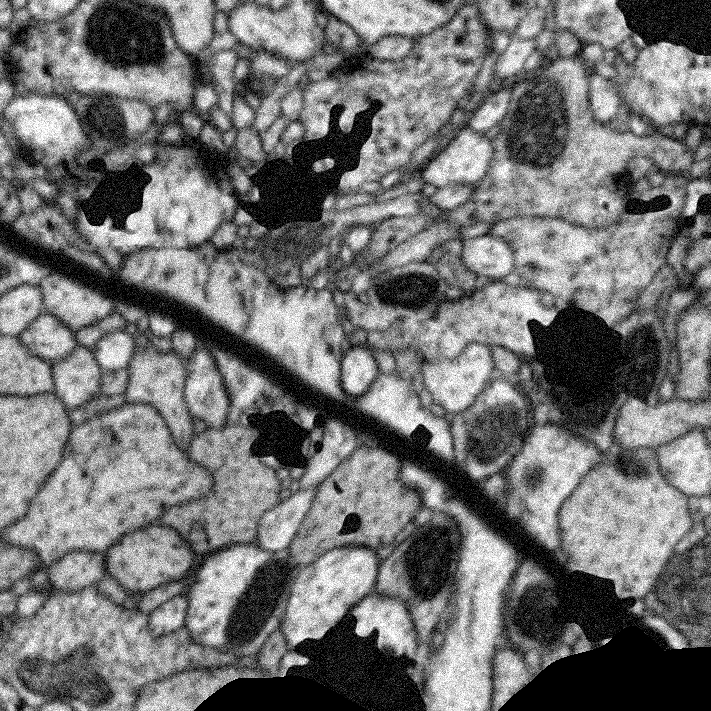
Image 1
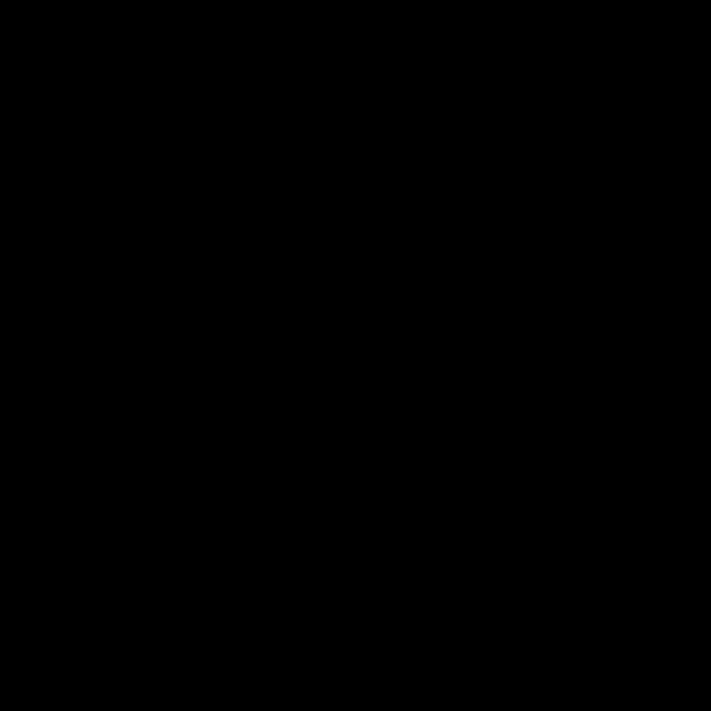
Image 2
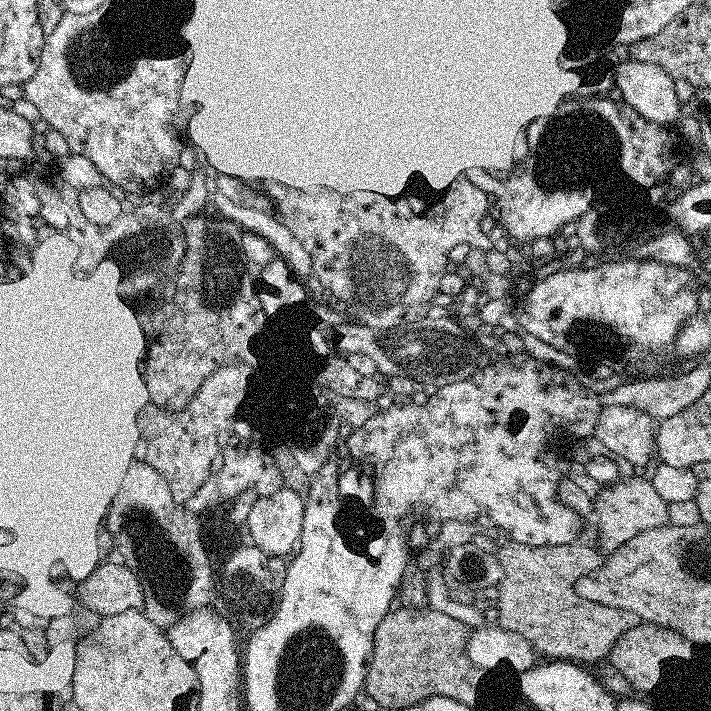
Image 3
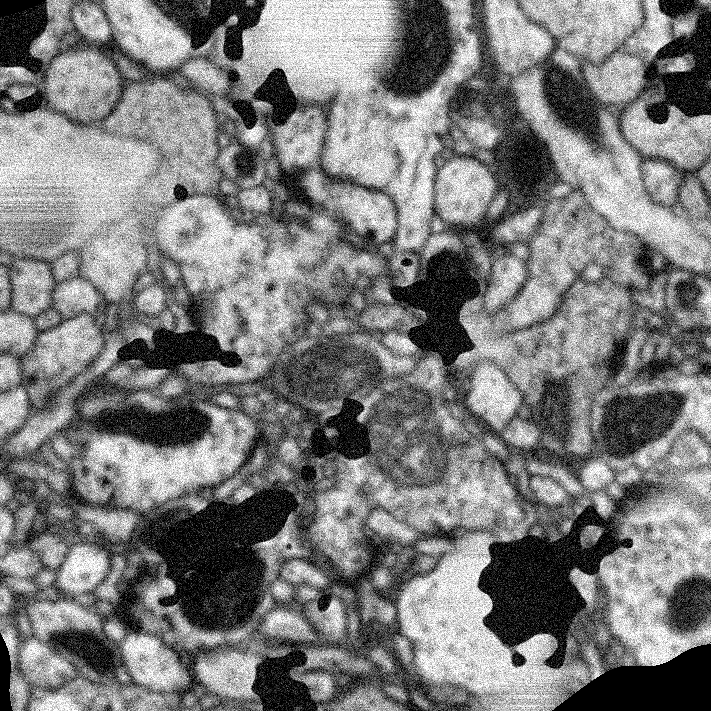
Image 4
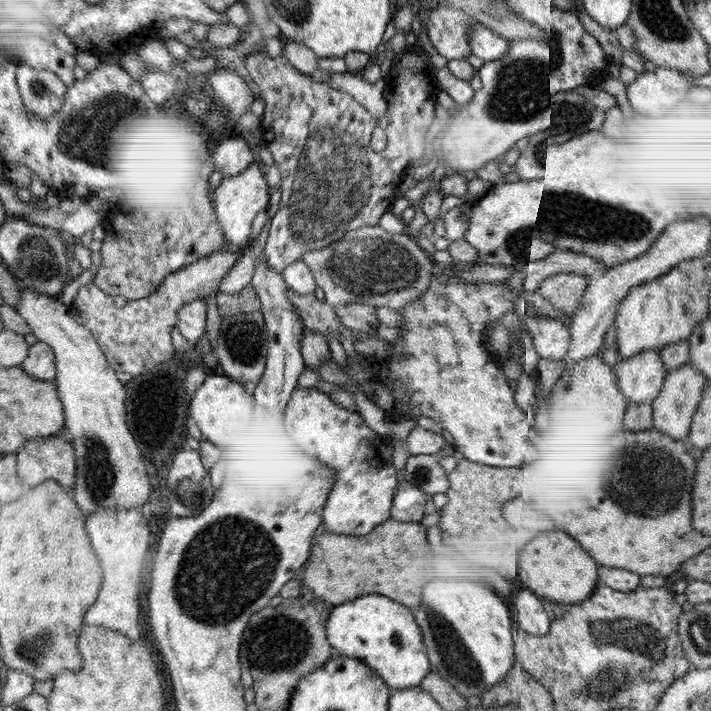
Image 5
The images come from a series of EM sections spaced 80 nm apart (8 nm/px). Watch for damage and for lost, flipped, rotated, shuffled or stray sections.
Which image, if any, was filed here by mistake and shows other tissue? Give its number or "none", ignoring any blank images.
none

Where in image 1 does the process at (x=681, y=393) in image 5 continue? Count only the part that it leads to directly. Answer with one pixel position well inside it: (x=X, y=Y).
(x=76, y=379)

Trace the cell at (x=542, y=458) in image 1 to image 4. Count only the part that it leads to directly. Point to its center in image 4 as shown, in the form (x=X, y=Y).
(x=514, y=42)

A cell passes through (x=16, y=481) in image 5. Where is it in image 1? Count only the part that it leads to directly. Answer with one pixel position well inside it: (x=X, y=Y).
(x=686, y=461)

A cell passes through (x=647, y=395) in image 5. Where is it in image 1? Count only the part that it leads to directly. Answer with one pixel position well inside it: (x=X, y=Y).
(x=115, y=350)

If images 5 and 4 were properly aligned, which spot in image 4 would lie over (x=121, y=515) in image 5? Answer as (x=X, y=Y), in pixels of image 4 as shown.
(x=519, y=55)

